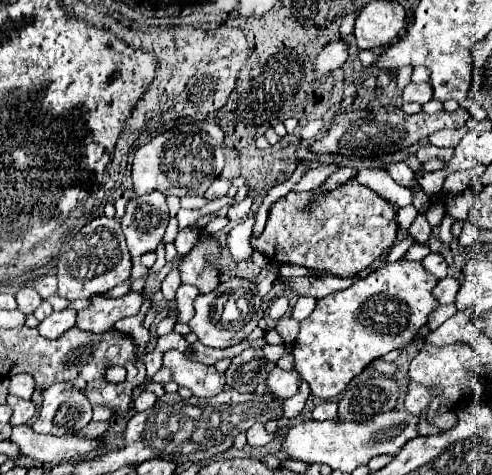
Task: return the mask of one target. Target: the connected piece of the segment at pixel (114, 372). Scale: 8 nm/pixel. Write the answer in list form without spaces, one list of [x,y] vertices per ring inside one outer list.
[[[108,366],[108,368],[104,370],[104,378],[106,378],[108,382],[114,382],[114,384],[122,382],[122,380],[124,380],[124,374],[126,374],[126,370],[124,370],[122,366]]]

